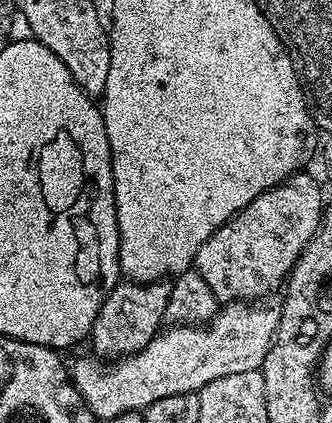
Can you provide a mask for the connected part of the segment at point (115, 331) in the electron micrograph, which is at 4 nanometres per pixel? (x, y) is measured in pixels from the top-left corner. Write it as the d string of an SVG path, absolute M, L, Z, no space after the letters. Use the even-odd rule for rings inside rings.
M118 281L115 289L103 300L99 316L95 316L91 343L92 353L101 360L126 358L129 354L147 348L149 341L162 329L167 310L170 283Z

